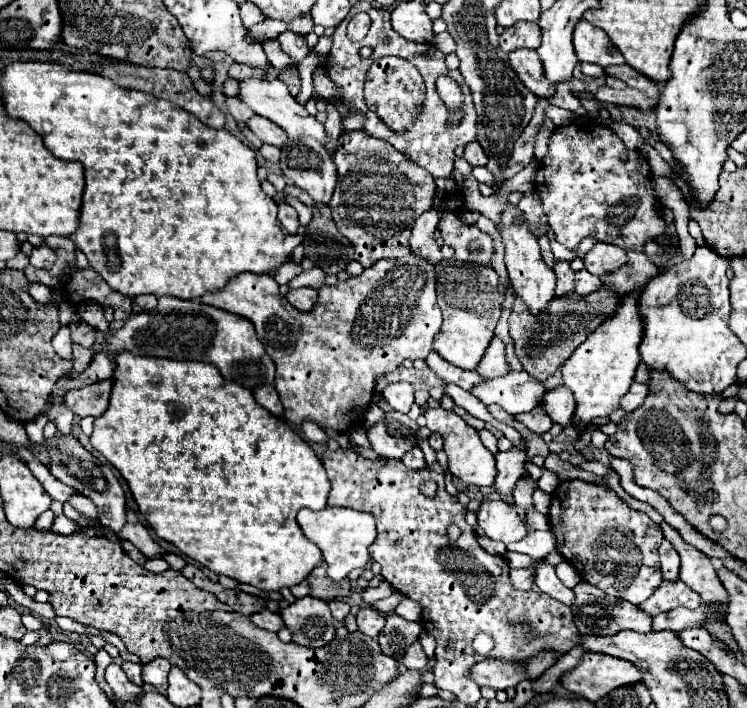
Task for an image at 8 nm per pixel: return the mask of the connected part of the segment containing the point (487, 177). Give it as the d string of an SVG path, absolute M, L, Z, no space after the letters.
M484 166L473 167L472 174L481 183L485 183L493 190L496 190L498 185L492 174Z

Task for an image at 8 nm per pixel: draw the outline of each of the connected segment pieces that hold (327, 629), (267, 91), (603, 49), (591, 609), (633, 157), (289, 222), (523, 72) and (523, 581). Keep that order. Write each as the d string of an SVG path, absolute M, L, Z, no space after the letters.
M308 595L296 599L280 615L292 633L292 641L298 645L324 647L334 639L334 617L326 601Z
M246 79L240 81L240 93L238 97L260 117L266 117L270 121L274 121L276 125L280 125L290 139L298 139L298 137L314 137L316 141L324 143L328 141L328 133L324 129L322 123L316 121L316 117L312 117L310 113L306 113L304 105L300 105L296 101L296 97L290 95L288 87L282 81L266 81L266 79Z
M580 19L578 27L574 29L574 49L576 49L578 61L596 63L602 67L626 63L622 59L622 53L610 43L604 31L594 27L592 23L586 23L584 19Z
M580 581L576 587L574 587L574 593L576 593L576 601L572 605L572 611L574 611L574 621L576 621L576 627L578 631L582 631L582 635L616 635L620 631L640 631L640 633L648 633L652 631L652 617L646 615L638 605L632 605L624 599L618 599L618 597L610 597L610 595L604 595L598 587L586 583L586 581Z
M576 117L552 133L548 141L548 155L538 167L534 187L542 199L548 223L556 233L556 241L566 249L576 249L582 239L592 237L596 241L618 245L626 251L644 251L646 241L656 241L668 235L666 221L658 211L658 197L652 189L644 155L640 151L626 149L624 141L610 127L592 117Z
M280 203L278 205L280 209L278 209L278 219L280 219L280 223L284 225L284 229L288 231L288 233L296 233L296 229L298 229L298 213L296 213L296 209L292 207L292 205L288 205L288 203Z
M510 51L510 65L520 77L520 81L538 97L552 97L556 93L554 85L548 83L548 79L542 73L542 63L538 59L536 51Z
M522 567L522 569L510 569L510 581L514 589L532 589L534 587L534 567Z

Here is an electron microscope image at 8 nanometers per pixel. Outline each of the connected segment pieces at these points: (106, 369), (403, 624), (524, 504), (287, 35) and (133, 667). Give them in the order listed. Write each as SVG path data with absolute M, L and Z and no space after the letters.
M108 351L94 353L90 367L86 367L86 371L80 373L78 381L80 381L80 383L82 383L82 381L84 381L84 383L94 383L94 381L98 381L98 379L100 379L100 381L102 381L102 379L112 379L114 367L116 367L116 363L114 363L114 359L110 357Z
M392 613L386 617L386 625L382 629L382 635L378 637L378 643L386 655L400 661L406 649L418 639L420 631L422 631L422 623L406 621L396 613Z
M520 479L512 497L514 497L514 507L520 515L526 515L526 511L532 511L534 505L532 505L532 493L536 489L536 481L534 479Z
M284 31L278 35L278 43L282 45L282 51L286 55L290 55L294 61L302 61L308 55L308 45L306 45L306 37L296 35L292 31Z
M122 663L122 669L124 669L124 673L128 675L128 679L130 679L134 685L138 685L138 687L144 685L144 681L142 681L142 665Z

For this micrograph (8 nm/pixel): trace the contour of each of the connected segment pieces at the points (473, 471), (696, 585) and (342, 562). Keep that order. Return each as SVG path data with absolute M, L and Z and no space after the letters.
M442 407L438 409L428 409L424 411L424 417L428 421L428 429L430 431L436 431L442 435L444 439L444 453L448 455L448 467L450 467L450 473L456 475L458 479L462 479L466 485L476 485L476 487L482 487L482 485L492 485L496 481L496 475L498 475L498 469L496 469L496 459L494 455L482 445L480 437L478 437L478 431L472 429L462 417L458 417L454 411L446 411Z
M662 521L662 531L664 531L664 537L674 545L674 549L678 551L680 559L682 559L682 565L680 565L680 579L690 585L696 593L700 593L702 597L702 603L716 603L716 601L726 601L728 595L726 595L726 589L722 587L714 567L712 567L712 561L706 553L698 551L696 547L688 545L680 533L670 527L666 521Z
M326 507L322 511L312 511L312 509L300 509L298 511L298 525L304 531L304 535L316 543L324 555L324 561L328 563L328 575L334 581L346 579L346 575L356 569L364 567L370 561L368 547L376 539L376 527L374 527L374 517L364 511L354 511L354 509L344 509L344 507Z

